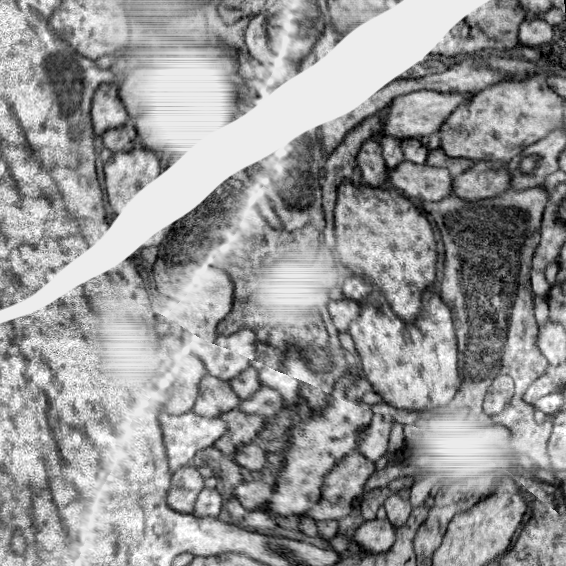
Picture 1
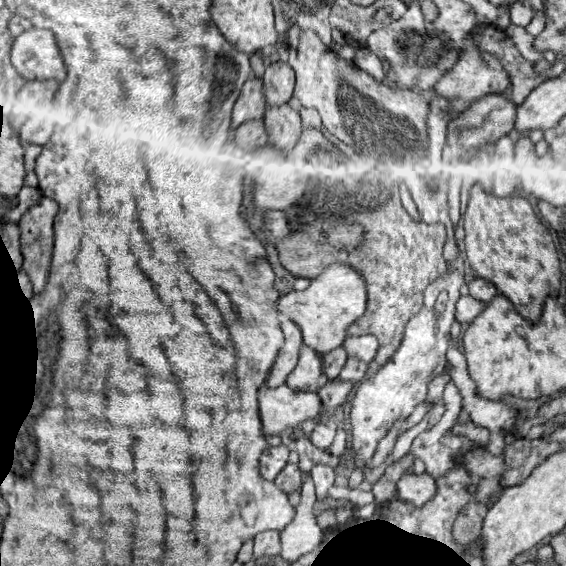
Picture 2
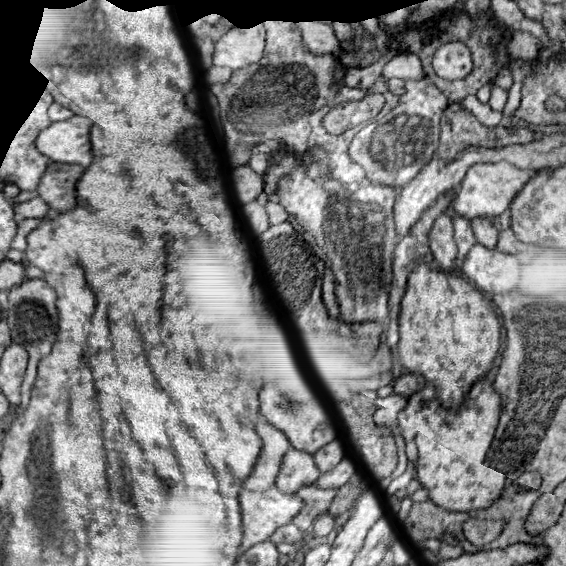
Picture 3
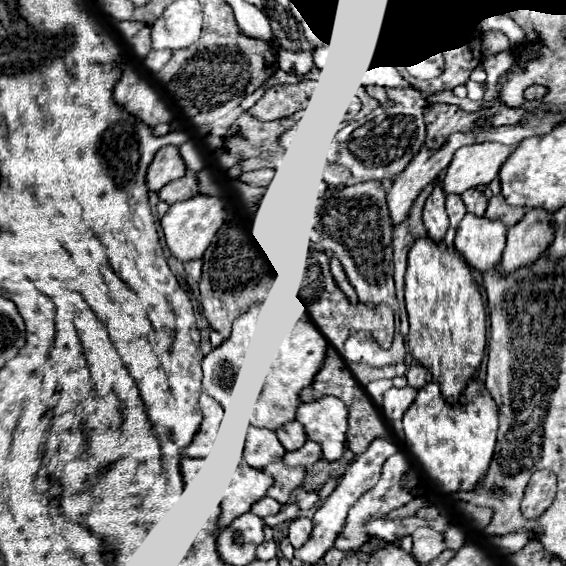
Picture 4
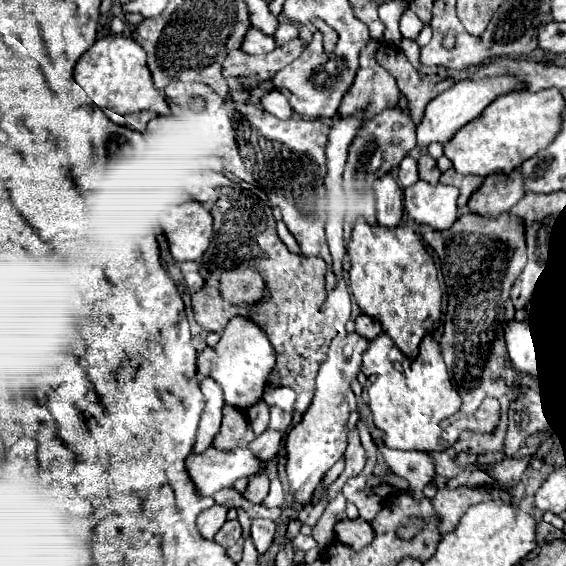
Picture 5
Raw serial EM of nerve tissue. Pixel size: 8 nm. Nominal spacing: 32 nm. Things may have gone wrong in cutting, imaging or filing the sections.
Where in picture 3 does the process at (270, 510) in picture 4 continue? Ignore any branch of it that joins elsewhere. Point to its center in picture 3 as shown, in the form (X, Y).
(286, 534)

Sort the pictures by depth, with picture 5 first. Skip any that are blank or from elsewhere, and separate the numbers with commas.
5, 2, 1, 3, 4

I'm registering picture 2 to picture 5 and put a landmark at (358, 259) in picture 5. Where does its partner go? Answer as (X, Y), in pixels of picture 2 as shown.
(473, 227)

